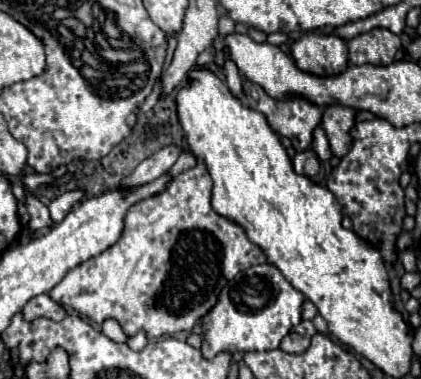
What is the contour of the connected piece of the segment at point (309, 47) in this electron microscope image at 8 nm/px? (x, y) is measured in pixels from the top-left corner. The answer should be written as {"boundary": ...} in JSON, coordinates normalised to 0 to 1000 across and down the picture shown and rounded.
{"boundary":[[[732,84],[694,111],[694,153],[722,190],[751,201],[793,201],[827,174],[827,127],[808,95],[765,95]]]}

